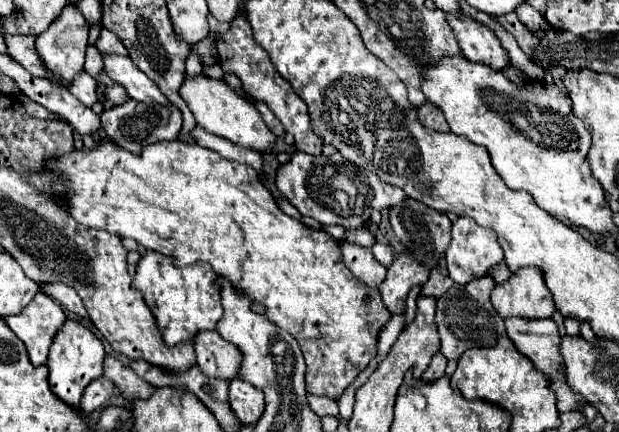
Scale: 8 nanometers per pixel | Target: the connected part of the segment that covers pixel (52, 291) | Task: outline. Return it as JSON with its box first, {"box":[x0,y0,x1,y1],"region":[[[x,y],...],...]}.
{"box":[41,285,89,319],"region":[[[41,285],[41,289],[43,289],[47,295],[51,295],[61,307],[65,307],[65,309],[69,309],[71,313],[79,315],[81,319],[89,319],[87,309],[85,309],[83,301],[79,299],[79,295],[75,293],[75,289],[67,287],[67,285]]]}

